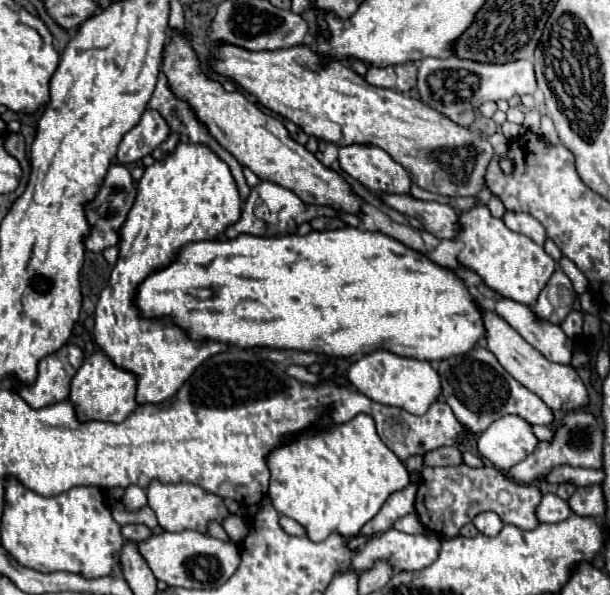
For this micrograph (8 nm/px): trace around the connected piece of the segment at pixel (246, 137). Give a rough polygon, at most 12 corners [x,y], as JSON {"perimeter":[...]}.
{"perimeter":[[186,37],[162,69],[210,135],[260,179],[352,215],[364,201],[242,93]]}

